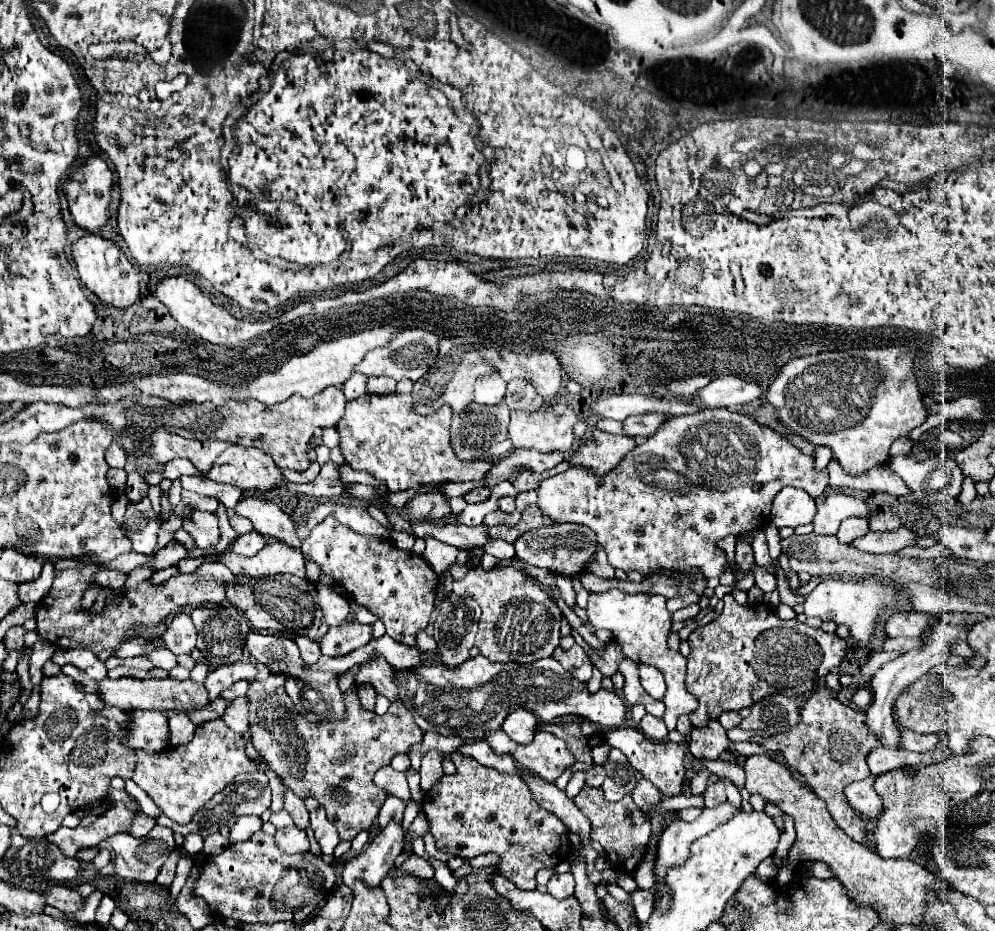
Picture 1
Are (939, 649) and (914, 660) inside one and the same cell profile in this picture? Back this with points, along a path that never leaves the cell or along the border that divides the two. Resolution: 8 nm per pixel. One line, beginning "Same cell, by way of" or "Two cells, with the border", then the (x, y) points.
Same cell, by way of (927, 653)

